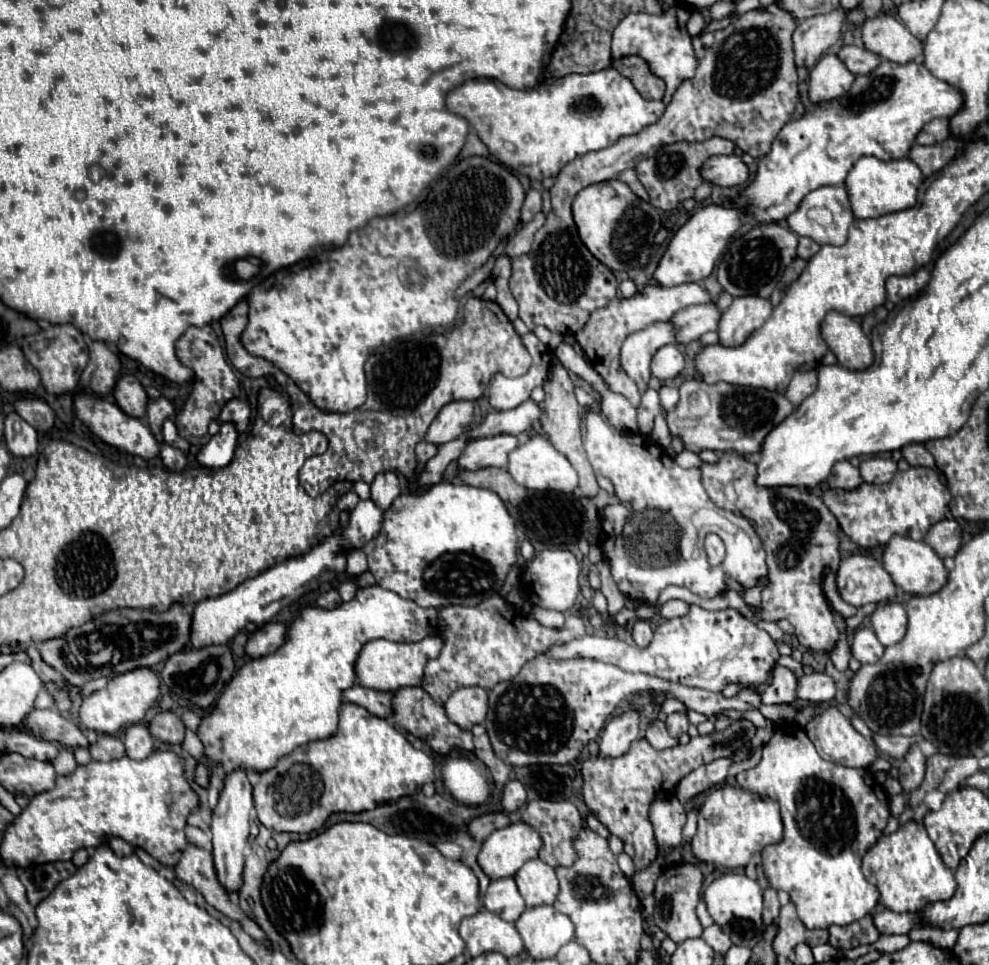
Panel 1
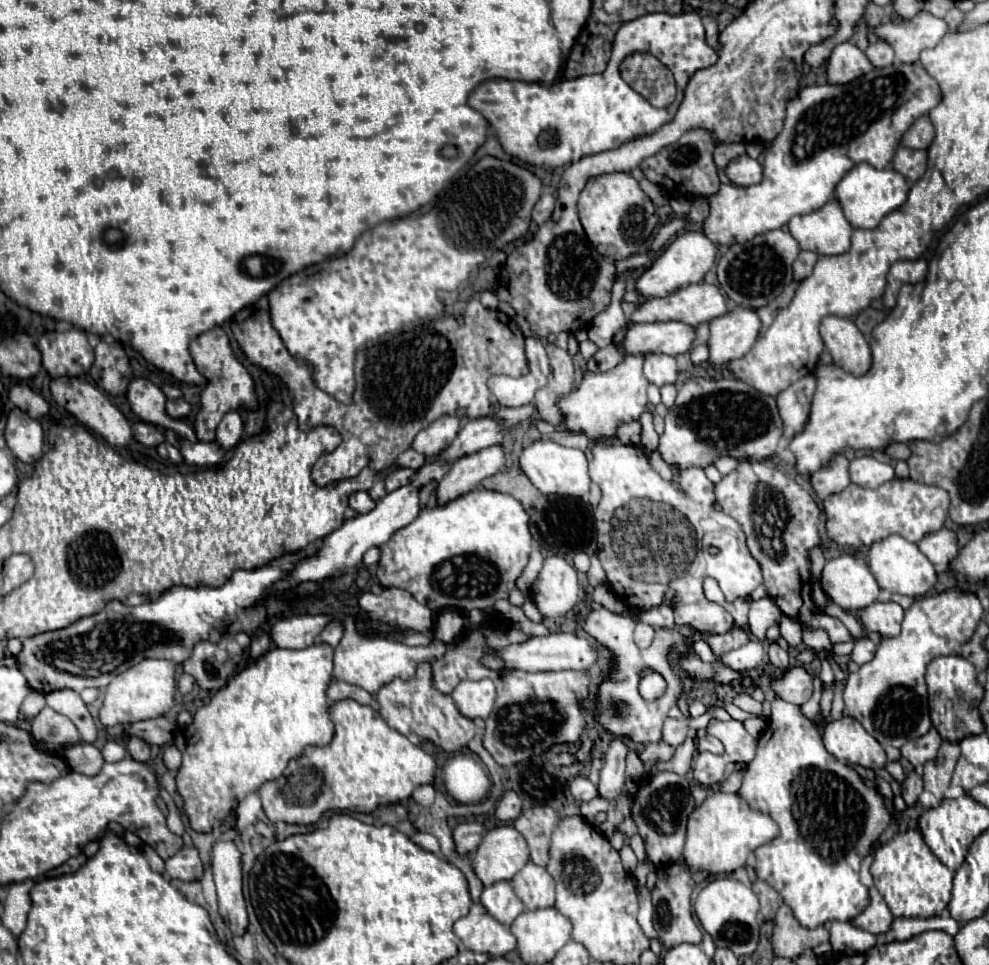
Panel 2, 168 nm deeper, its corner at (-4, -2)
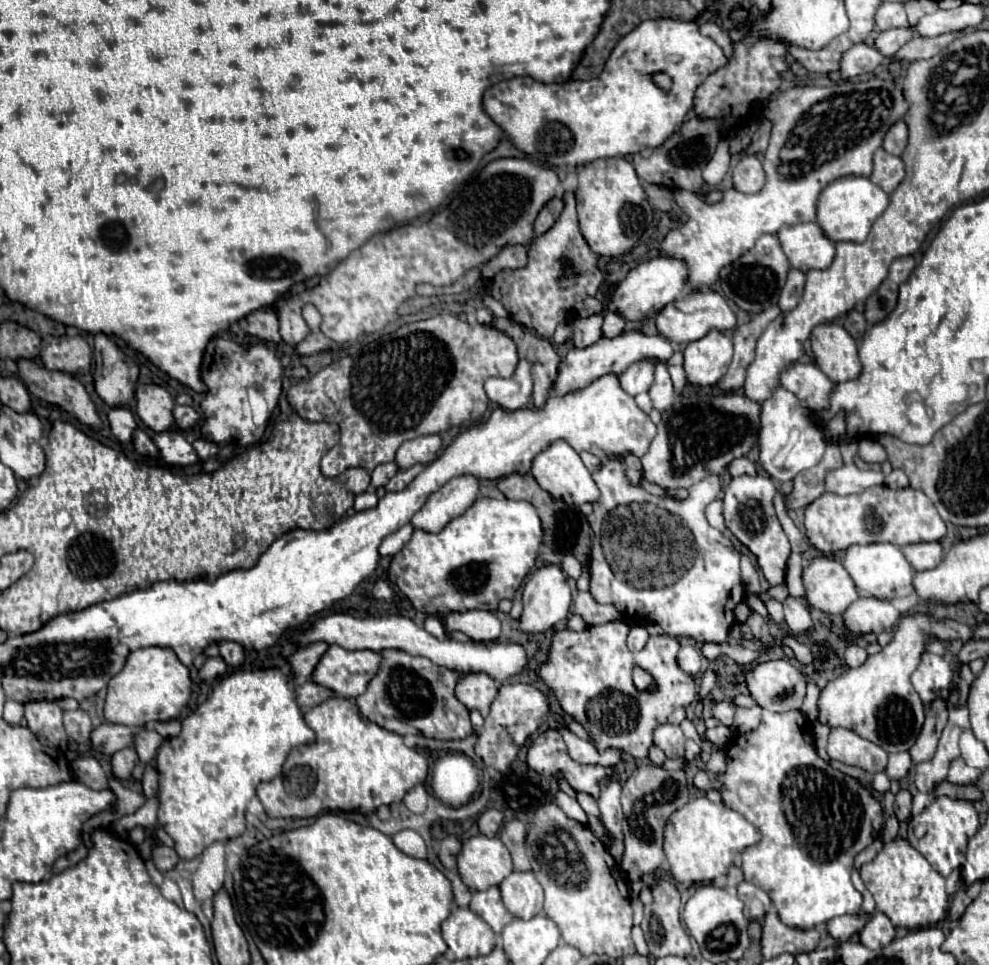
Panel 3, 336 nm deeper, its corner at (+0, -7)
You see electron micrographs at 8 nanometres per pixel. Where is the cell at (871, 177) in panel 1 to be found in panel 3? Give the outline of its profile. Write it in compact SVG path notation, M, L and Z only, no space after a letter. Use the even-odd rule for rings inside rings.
M845 176L835 182L831 182L817 200L817 224L827 232L829 240L841 242L863 242L873 226L873 222L883 214L883 210L889 204L889 194L885 194L877 184L873 184L869 178L861 176Z

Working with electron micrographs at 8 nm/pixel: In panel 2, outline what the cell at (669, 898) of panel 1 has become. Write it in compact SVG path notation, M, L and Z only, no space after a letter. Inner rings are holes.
M671 863L667 867L657 869L657 883L653 889L653 923L659 933L659 939L665 949L677 947L681 943L701 943L701 929L697 927L693 915L691 915L691 893L693 893L695 881L689 873L687 865Z

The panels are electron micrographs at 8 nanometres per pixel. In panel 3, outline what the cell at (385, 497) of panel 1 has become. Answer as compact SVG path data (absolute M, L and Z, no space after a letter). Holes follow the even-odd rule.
M417 464L417 466L413 466L413 468L409 468L409 470L403 470L403 472L397 472L389 482L387 482L387 486L385 486L385 490L387 492L397 492L397 490L403 490L419 472L423 470L423 466L421 464Z

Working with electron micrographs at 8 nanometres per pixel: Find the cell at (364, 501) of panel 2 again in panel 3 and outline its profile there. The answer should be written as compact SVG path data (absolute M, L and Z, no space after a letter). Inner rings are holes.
M367 490L367 492L363 492L363 494L359 494L359 496L355 498L355 510L357 510L357 512L369 510L369 508L373 508L377 502L379 502L379 496L375 494L375 490Z

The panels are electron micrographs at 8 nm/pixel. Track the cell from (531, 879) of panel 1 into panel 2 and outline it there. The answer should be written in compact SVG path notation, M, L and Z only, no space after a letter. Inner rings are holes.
M527 863L513 879L511 885L515 895L523 901L527 909L551 907L555 903L555 881L545 867Z

